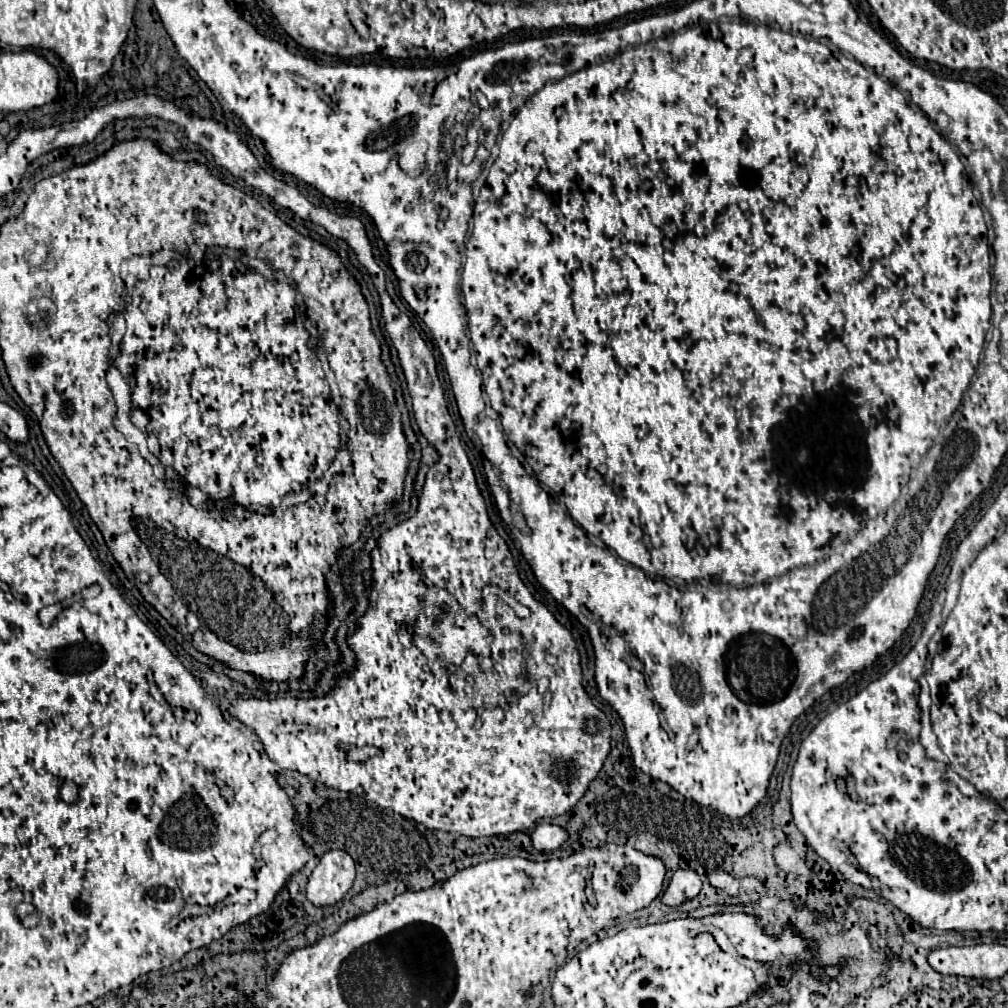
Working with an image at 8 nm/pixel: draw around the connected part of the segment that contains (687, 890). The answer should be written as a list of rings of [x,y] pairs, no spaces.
[[[678,870],[670,880],[662,896],[662,902],[666,906],[680,906],[686,900],[696,898],[700,888],[702,888],[702,880],[698,878],[698,874],[694,874],[694,870]]]

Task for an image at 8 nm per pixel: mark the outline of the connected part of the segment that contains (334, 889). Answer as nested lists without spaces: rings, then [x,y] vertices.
[[[328,850],[308,878],[308,900],[314,906],[330,906],[344,898],[356,878],[355,862],[344,850]]]

